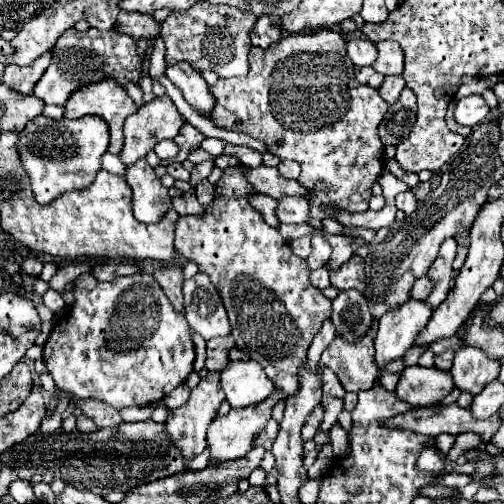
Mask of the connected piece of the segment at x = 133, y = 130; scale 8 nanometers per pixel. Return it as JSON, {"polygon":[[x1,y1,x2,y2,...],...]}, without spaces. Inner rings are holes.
{"polygon":[[156,97,140,107,126,119,124,125,124,149,120,153,122,163,134,165,138,159,154,151,156,143,174,139,184,123,184,117,176,111,170,97]]}

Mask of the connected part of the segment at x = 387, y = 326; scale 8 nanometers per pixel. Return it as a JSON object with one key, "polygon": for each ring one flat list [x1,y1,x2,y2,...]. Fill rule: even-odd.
{"polygon":[[408,299,380,317,380,327,374,337,376,363,380,363,380,371,388,361,404,357,404,353,412,347,412,337,424,329,430,315,432,307,426,301]]}

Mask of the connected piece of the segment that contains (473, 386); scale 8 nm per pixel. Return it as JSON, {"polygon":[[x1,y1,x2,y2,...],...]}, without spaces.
{"polygon":[[464,347,456,351,454,367,450,373,454,385,460,391,478,395,488,383,498,379,498,371,500,371,500,363,492,361,482,349]]}

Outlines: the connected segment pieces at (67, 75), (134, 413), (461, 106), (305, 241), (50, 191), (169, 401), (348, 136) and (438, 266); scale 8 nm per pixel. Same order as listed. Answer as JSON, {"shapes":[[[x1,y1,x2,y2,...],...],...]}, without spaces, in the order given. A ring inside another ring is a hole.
{"shapes":[[[70,27,68,31,64,31,56,45,50,49,52,53,52,63,48,65,48,69,44,71,44,75,40,77,40,81,34,85,34,95,40,97,44,103,52,103,52,105,64,105,68,101,68,97,92,83,100,83,104,79,116,79,118,85,126,87,126,83,140,83,140,55,138,55,138,47,136,41,124,33,118,33,114,29,110,31,98,31,98,29,88,29,84,33,76,31,74,27]],[[146,405,146,407,126,407,120,411,120,415,124,417,124,421,146,421,152,417,154,407]],[[468,95,468,97,464,97,456,103,454,117,460,125,474,127,474,125,480,125,486,119,488,111,490,111,490,107,482,99,482,95]],[[304,235,304,237,300,237,300,239,294,239,294,241,290,243,290,247,292,247,292,251,294,251,298,257,302,257,302,259,308,259,308,255,310,255,310,251,312,251,312,247,310,247,310,237,308,237,308,235]],[[40,115,36,121,30,121,24,133,20,133,18,149,24,169,30,175,36,201,50,203,60,197,60,193,88,187,100,169,100,159,108,149,108,137,108,125,104,125,104,119,100,117,54,121]],[[180,385,180,389,172,391,172,393,164,399,164,405,166,405,168,409,182,407,182,405,188,401,188,395,190,395,190,387,188,387,188,385]],[[332,29,292,33,282,37,272,49,252,47,248,57,250,73,246,77,218,79,212,87,212,93,216,93,216,113,212,113,212,121,228,131,240,131,264,141,268,151,282,161,298,161,302,167,300,185,310,191,308,203,314,219,332,217,334,211,366,211,372,197,372,183,378,181,386,161,384,145,378,137,378,125,388,111,388,103,380,99,378,89,356,81,344,37]],[[448,239,444,241,444,245,440,245,438,257,434,259,434,263,428,269,428,279,432,281,432,291,430,297,426,299,432,307,440,305,440,299,444,299,452,287,452,261,456,257,456,239]]]}

